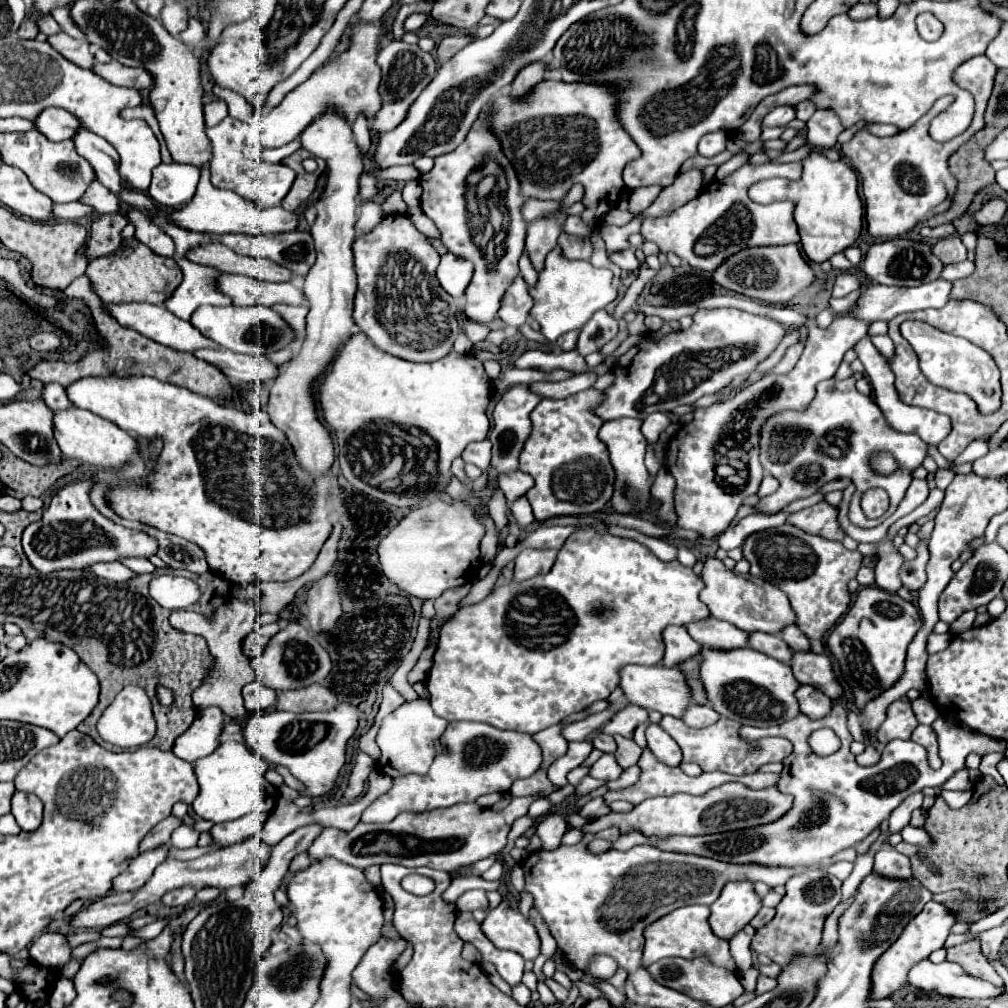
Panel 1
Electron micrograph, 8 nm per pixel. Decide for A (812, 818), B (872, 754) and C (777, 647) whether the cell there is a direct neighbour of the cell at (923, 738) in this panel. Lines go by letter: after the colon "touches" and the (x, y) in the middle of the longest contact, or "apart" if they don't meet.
A: touches (926, 751)
B: apart
C: apart

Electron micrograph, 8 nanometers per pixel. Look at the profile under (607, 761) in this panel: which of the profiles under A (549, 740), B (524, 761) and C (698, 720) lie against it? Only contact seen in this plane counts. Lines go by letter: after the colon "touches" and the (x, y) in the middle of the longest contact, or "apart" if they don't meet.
A: apart
B: apart
C: apart

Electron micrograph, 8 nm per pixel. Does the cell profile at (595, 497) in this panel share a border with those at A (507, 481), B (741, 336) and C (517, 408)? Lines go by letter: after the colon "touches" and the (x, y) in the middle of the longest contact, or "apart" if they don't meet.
A: touches (530, 476)
B: touches (599, 406)
C: touches (528, 433)

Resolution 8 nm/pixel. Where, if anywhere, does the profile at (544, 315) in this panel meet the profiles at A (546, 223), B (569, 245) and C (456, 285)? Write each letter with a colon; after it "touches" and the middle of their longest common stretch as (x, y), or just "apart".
A: touches (545, 256)
B: touches (570, 258)
C: apart

